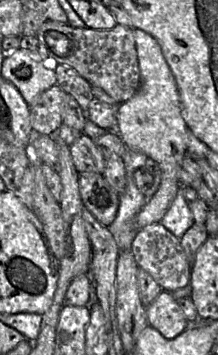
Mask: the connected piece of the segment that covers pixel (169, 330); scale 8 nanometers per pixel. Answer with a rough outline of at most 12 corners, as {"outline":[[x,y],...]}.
{"outline":[[165,290],[146,307],[149,325],[167,339],[189,326]]}

